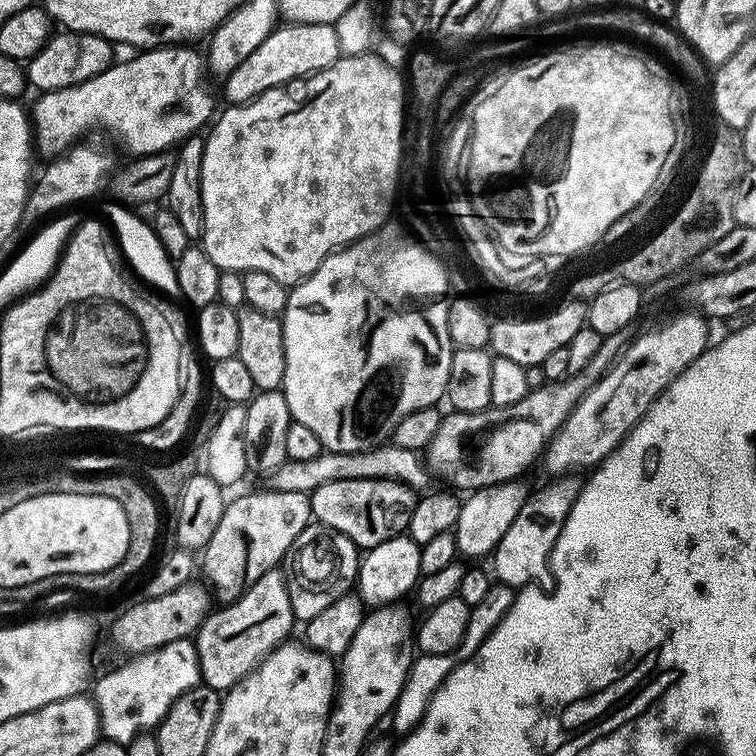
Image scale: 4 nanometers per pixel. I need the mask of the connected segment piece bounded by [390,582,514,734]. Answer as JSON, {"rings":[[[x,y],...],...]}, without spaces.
{"rings":[[[493,583],[491,590],[486,594],[486,598],[482,598],[482,602],[471,605],[472,613],[470,614],[470,622],[466,626],[466,634],[462,634],[462,642],[458,642],[455,652],[441,656],[420,654],[413,659],[412,669],[409,670],[406,682],[396,699],[396,707],[390,713],[390,721],[392,720],[394,731],[400,732],[399,734],[407,734],[420,723],[424,711],[428,709],[428,703],[432,701],[432,695],[440,689],[441,682],[456,669],[456,665],[461,660],[469,660],[479,650],[482,642],[498,626],[504,612],[510,610],[513,599],[514,589],[509,584]]]}

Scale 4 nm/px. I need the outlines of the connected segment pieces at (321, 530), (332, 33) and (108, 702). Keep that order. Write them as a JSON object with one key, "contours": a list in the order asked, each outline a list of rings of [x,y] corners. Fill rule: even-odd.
{"contours":[[[[319,522],[309,523],[302,534],[298,534],[286,557],[286,583],[293,617],[301,622],[313,620],[326,610],[326,606],[330,606],[330,602],[349,595],[351,588],[348,587],[351,584],[353,587],[358,580],[360,561],[355,542],[346,538],[346,534]]],[[[289,23],[285,27],[280,26],[273,30],[262,44],[223,81],[225,101],[229,105],[237,105],[241,100],[255,98],[281,84],[289,84],[292,80],[311,76],[313,72],[321,72],[323,68],[329,68],[335,60],[340,59],[342,53],[338,46],[338,34],[333,25]]],[[[191,639],[175,640],[152,652],[133,655],[96,684],[94,703],[100,716],[100,731],[107,739],[127,746],[143,730],[155,729],[174,701],[199,683],[200,663]]]]}

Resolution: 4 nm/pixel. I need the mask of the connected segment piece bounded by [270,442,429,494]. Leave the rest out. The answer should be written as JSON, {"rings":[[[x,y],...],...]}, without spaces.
{"rings":[[[385,442],[379,448],[371,448],[365,452],[329,452],[321,450],[318,458],[310,458],[308,462],[285,460],[282,466],[270,473],[271,491],[273,492],[307,492],[326,486],[330,482],[346,482],[347,480],[401,480],[411,488],[424,490],[429,487],[425,463],[417,453],[402,450],[396,444]]]}

